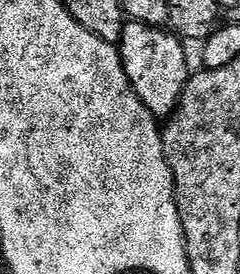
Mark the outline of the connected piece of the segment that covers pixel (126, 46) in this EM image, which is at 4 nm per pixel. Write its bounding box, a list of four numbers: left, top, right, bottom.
[118,23,189,118]

